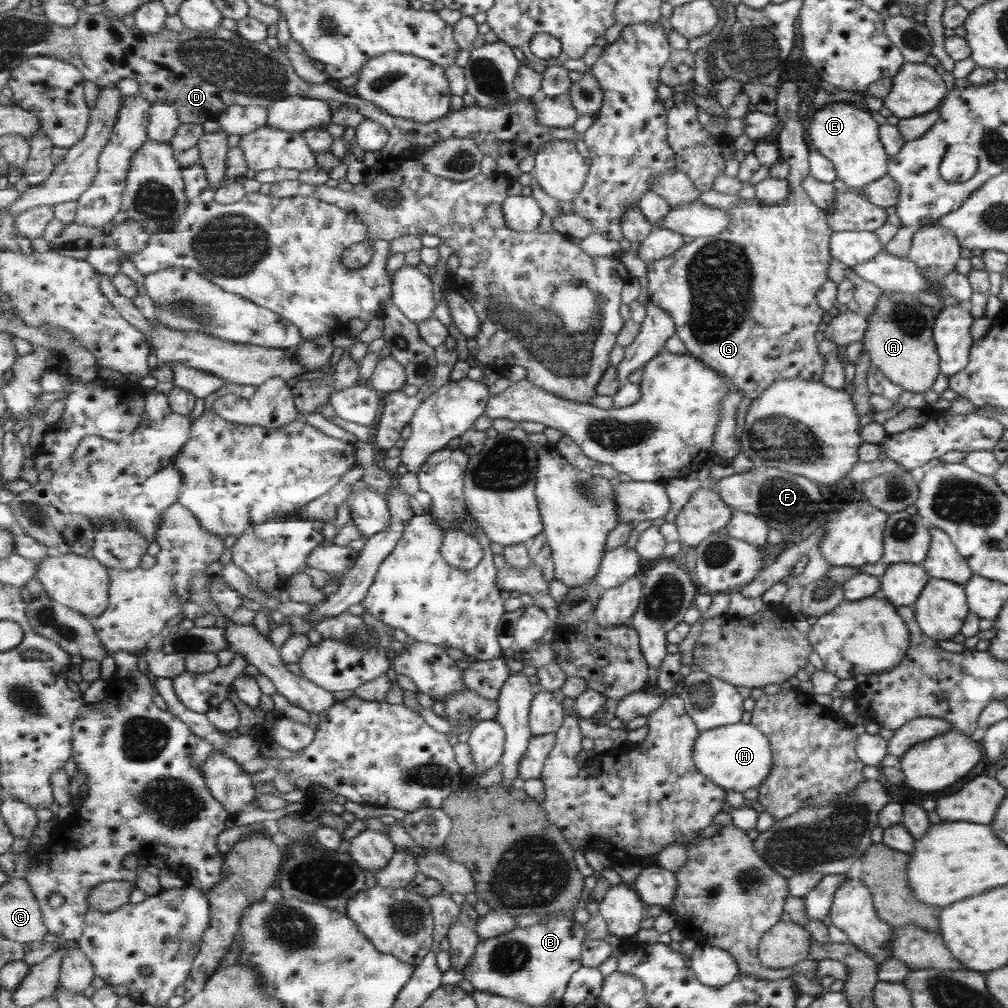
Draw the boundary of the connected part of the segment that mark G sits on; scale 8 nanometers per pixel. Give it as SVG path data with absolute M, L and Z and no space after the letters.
M784 81L776 89L776 113L777 120L781 121L781 131L777 134L777 144L779 158L788 164L788 173L786 181L788 184L788 195L783 204L780 205L765 205L755 197L751 199L741 199L738 205L724 210L728 216L728 225L715 236L704 236L693 239L684 247L681 247L673 256L663 260L655 260L647 266L648 276L645 279L647 283L648 300L653 301L655 305L661 307L663 311L669 312L675 318L675 325L677 325L677 337L685 344L686 350L692 354L693 357L699 358L703 363L715 369L722 376L726 377L739 391L742 391L745 397L757 400L761 396L761 392L765 390L772 382L779 379L803 379L811 381L819 381L823 372L824 360L818 353L817 343L814 334L817 327L821 323L821 314L823 309L817 305L816 293L825 281L827 281L827 267L829 267L830 252L828 247L828 240L832 233L825 220L825 215L822 210L819 210L814 204L811 204L806 192L803 192L800 182L808 175L807 155L809 150L807 144L803 140L803 126L799 121L797 115L797 106L799 98L797 97L797 86L794 81Z

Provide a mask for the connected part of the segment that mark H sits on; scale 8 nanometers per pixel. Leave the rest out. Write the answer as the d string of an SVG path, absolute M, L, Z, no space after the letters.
M739 721L711 730L700 731L695 740L695 769L710 778L721 788L742 793L747 788L755 788L771 770L771 749L762 732L747 721Z

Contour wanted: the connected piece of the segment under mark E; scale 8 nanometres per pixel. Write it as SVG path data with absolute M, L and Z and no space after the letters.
M849 101L825 103L808 124L809 144L835 169L837 178L856 191L886 174L888 155L878 139L878 124L868 110Z

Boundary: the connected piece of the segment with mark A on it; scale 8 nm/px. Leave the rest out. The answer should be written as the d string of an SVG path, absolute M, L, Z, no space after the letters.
M883 291L875 302L875 310L864 316L866 326L861 328L860 336L863 338L862 348L867 351L870 364L907 392L925 393L931 388L940 373L932 338L935 312L919 304L913 294Z

